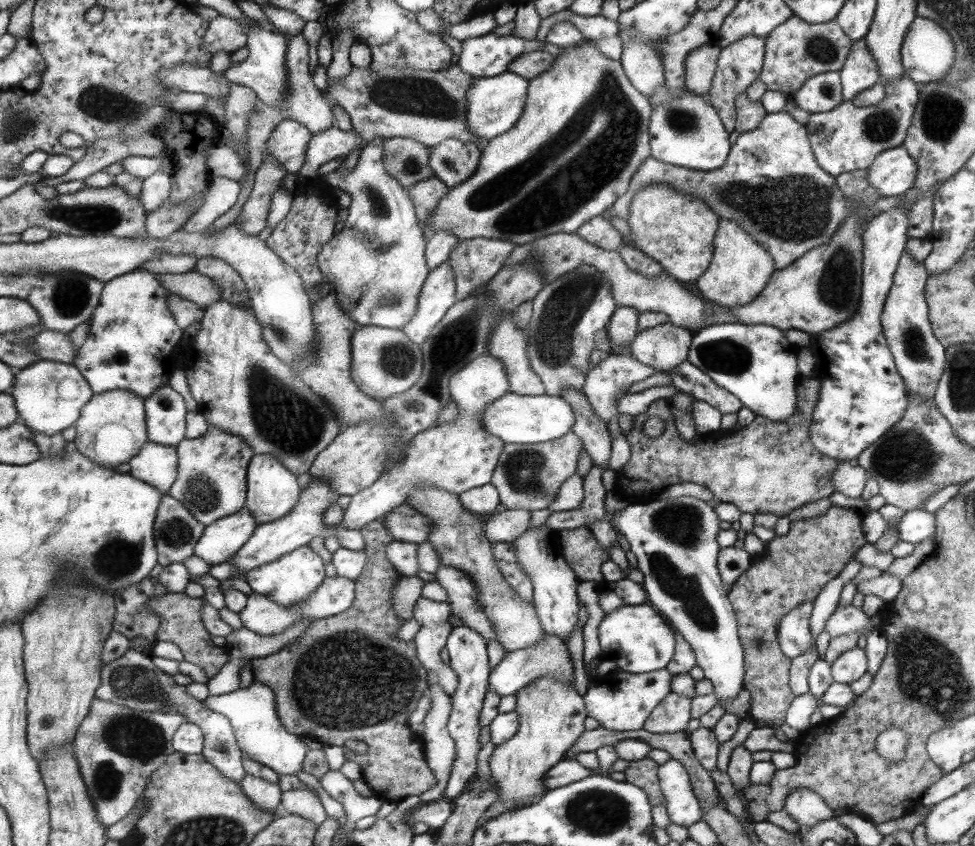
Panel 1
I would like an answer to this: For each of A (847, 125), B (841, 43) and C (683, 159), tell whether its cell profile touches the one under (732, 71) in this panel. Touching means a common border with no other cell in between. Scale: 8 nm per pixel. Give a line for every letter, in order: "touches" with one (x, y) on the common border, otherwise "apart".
A: apart
B: touches (763, 56)
C: touches (716, 112)

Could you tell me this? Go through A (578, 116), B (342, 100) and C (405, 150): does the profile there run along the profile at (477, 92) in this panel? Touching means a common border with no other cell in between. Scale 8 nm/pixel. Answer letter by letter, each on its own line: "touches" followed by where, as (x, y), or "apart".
A: touches (517, 118)
B: touches (467, 113)
C: apart

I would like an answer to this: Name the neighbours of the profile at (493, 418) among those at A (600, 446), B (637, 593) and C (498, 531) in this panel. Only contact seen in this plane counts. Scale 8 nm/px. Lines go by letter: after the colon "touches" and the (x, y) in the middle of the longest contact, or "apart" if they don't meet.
A: touches (571, 408)
B: apart
C: apart

